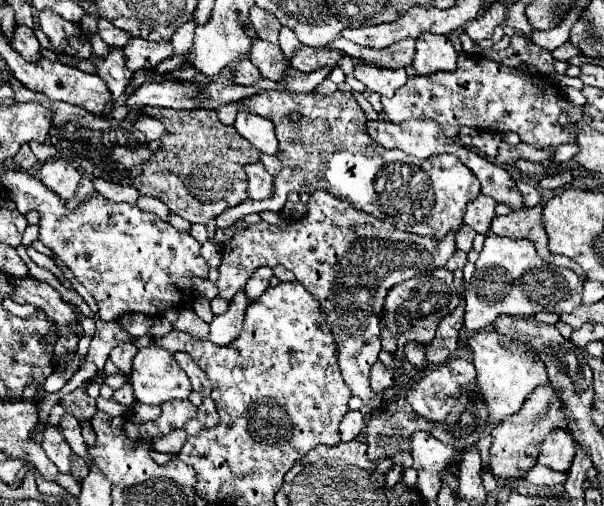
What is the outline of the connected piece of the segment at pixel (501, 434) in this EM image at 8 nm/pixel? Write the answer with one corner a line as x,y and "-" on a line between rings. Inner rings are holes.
539,386
539,390
533,390
529,400
523,404
523,408
517,414
511,414
507,420
499,422
499,426
493,428
491,438
491,450
489,450
489,470
495,478
519,478
523,470
537,464
539,446
543,438
555,430
555,428
567,428
567,408
555,398
551,386
-
547,410
547,414
543,414

